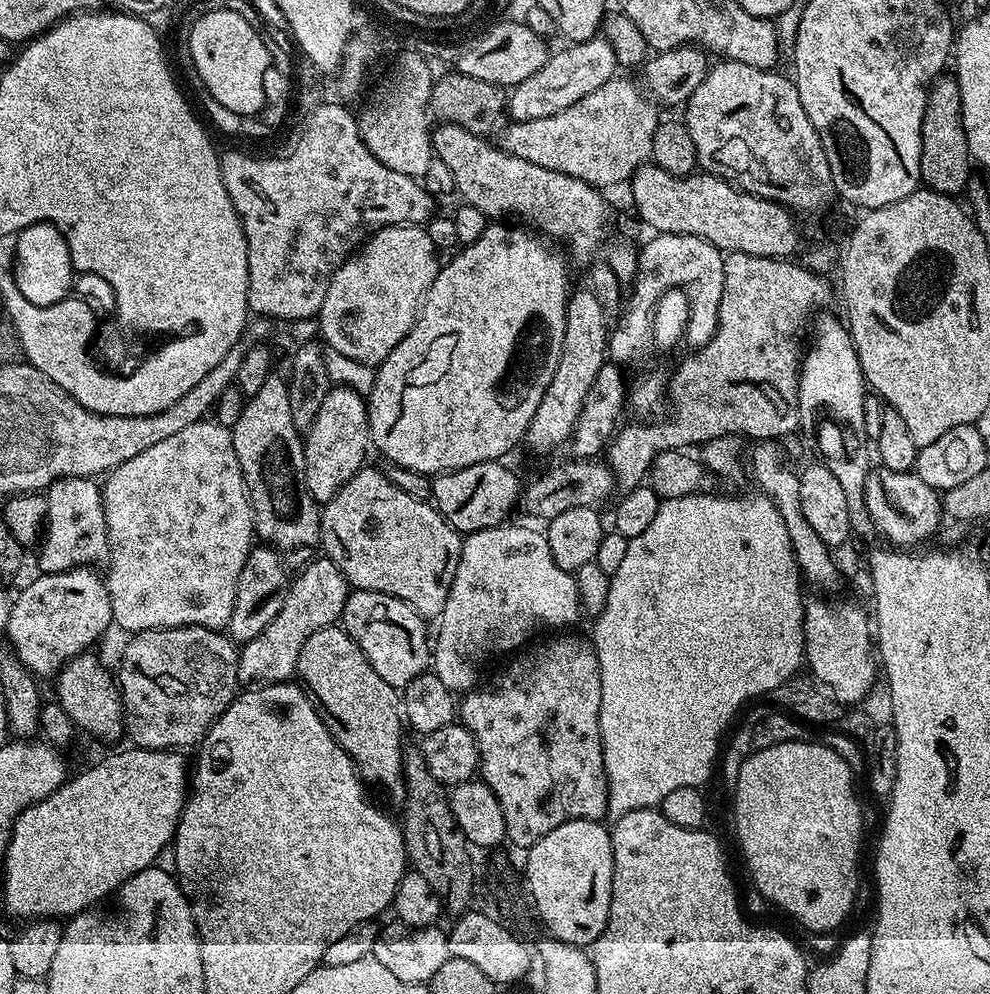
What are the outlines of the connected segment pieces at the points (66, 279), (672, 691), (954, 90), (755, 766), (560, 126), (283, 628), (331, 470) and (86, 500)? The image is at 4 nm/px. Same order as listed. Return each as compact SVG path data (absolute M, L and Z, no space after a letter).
M40 221L21 228L14 238L16 243L16 266L12 268L12 279L19 293L31 305L45 308L67 299L71 295L72 282L76 271L70 258L69 246L65 236L57 227Z
M701 494L684 498L661 500L654 522L638 538L628 541L626 555L618 570L607 581L604 609L592 628L590 639L596 649L602 678L602 706L600 707L600 737L604 751L604 769L608 779L608 816L615 818L630 814L630 810L656 808L674 790L682 786L700 788L714 776L714 765L722 752L722 741L729 731L728 723L747 700L763 692L775 693L797 675L804 658L804 605L806 596L800 593L802 573L790 546L790 534L782 514L763 494L756 496L716 496Z
M941 75L928 89L928 101L922 122L922 158L920 179L923 187L940 192L944 196L959 197L970 183L974 161L968 151L968 139L962 122L962 94L956 78Z
M789 738L778 746L758 748L742 762L738 778L734 785L732 812L736 815L736 840L740 843L740 852L748 863L748 872L756 883L756 888L772 904L777 904L788 916L793 916L809 933L831 933L852 912L852 903L856 900L856 867L860 864L860 827L864 820L860 817L860 800L856 797L856 788L852 785L854 773L852 767L822 742L811 744L808 740Z
M620 79L607 80L601 88L594 90L594 94L586 94L586 98L574 102L574 106L566 106L566 110L558 114L550 114L550 118L509 123L509 128L498 140L499 147L518 158L526 158L526 162L534 162L534 166L546 166L546 170L582 178L582 182L601 190L608 190L611 184L620 184L623 180L625 183L641 164L649 163L655 130L661 124L662 116L656 113L657 105L645 95L639 83L631 84L628 80Z
M319 559L310 561L301 570L300 577L297 580L295 577L289 583L282 610L274 614L274 622L270 622L270 626L266 626L258 638L239 649L238 681L241 685L259 686L291 681L297 675L298 654L302 654L306 638L318 630L333 627L343 617L350 591L348 580L333 560Z
M343 386L329 387L326 398L322 398L322 406L318 406L318 414L314 422L307 428L304 442L304 473L306 474L306 486L310 494L317 502L327 502L333 500L342 486L350 482L358 470L365 467L364 460L370 453L370 441L372 435L368 429L368 405L365 397L353 388Z
M65 476L63 480L55 480L52 487L47 489L48 523L44 525L44 534L40 548L41 573L69 572L72 568L96 566L99 560L107 561L108 527L104 518L104 497L102 488L95 479L86 476Z

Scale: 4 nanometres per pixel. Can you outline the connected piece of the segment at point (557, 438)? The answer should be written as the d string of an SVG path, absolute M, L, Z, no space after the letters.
M601 262L581 278L577 289L575 287L571 291L562 358L558 358L558 370L554 370L554 378L546 388L542 402L538 402L538 410L534 410L534 418L528 427L526 444L534 451L552 452L571 441L586 394L590 386L594 386L594 378L598 378L598 370L602 370L609 355L608 337L617 315L616 303L620 300L620 288L622 286L616 273Z

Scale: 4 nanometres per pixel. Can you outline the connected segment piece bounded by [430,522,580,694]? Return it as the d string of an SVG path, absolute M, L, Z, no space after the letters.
M509 522L499 528L467 533L460 546L458 570L454 570L454 582L446 606L442 606L435 621L434 643L430 648L431 671L442 678L442 686L454 694L463 694L477 687L476 667L487 656L496 656L499 652L515 653L533 639L531 636L536 628L560 628L579 618L580 588L576 579L573 573L562 570L562 566L554 562L554 554L550 554L548 538L543 531L519 528L515 522Z

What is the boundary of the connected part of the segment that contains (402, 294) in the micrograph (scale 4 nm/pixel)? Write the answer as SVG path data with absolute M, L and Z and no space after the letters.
M395 224L389 228L379 228L372 233L352 255L344 261L339 270L328 279L326 299L318 313L323 343L329 349L354 362L369 366L379 366L388 357L390 350L406 338L406 334L415 324L420 305L428 287L434 282L442 267L438 249L430 242L427 227L415 224Z

